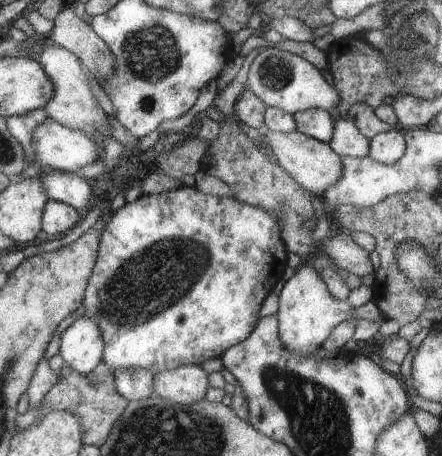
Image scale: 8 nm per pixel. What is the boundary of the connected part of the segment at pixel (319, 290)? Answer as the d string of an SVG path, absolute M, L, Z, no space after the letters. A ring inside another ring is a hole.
M296 261L296 274L285 282L279 294L280 340L288 350L300 355L311 355L322 347L322 342L332 334L334 326L344 320L353 318L354 308L347 300L340 300L331 294L327 283L323 281L319 272L307 262Z

